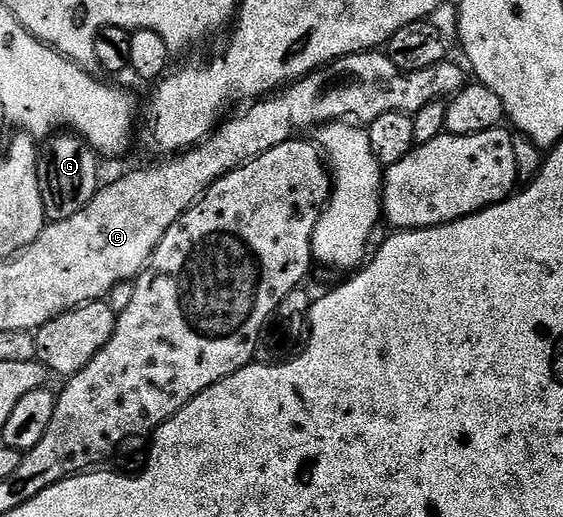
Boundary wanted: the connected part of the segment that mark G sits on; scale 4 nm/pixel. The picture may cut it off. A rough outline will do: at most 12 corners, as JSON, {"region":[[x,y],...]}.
{"region":[[77,134],[45,142],[38,178],[49,222],[71,218],[102,183]]}

